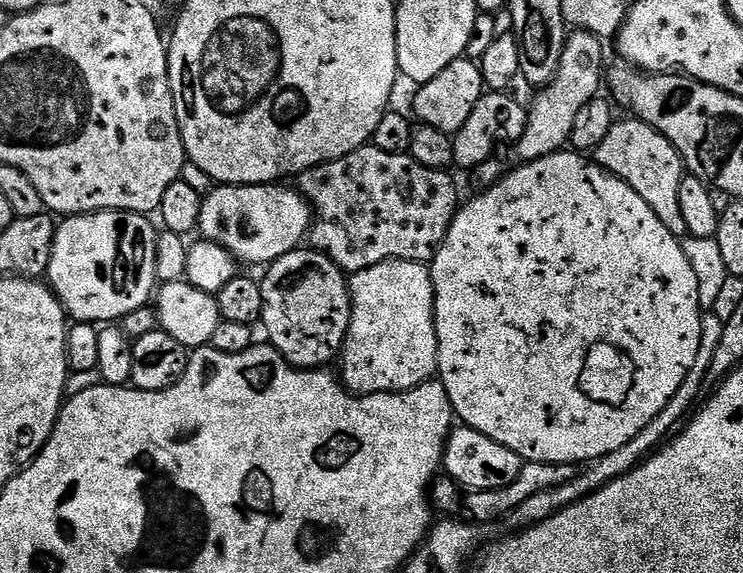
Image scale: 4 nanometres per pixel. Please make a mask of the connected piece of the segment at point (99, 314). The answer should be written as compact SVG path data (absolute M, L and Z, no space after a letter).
M90 212L59 221L46 283L73 321L97 326L119 322L126 314L145 307L153 299L158 284L154 270L158 228L148 220L151 219L147 215L138 212Z

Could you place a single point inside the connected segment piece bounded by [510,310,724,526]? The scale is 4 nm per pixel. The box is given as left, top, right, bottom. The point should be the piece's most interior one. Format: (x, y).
(610, 467)

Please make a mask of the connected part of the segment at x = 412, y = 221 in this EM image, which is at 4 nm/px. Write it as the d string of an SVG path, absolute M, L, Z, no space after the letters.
M365 146L337 160L314 166L300 173L298 191L314 209L312 227L306 237L313 249L326 254L346 274L361 272L378 262L405 260L428 264L435 256L440 244L456 216L456 184L448 172L430 170L407 154L386 154Z

